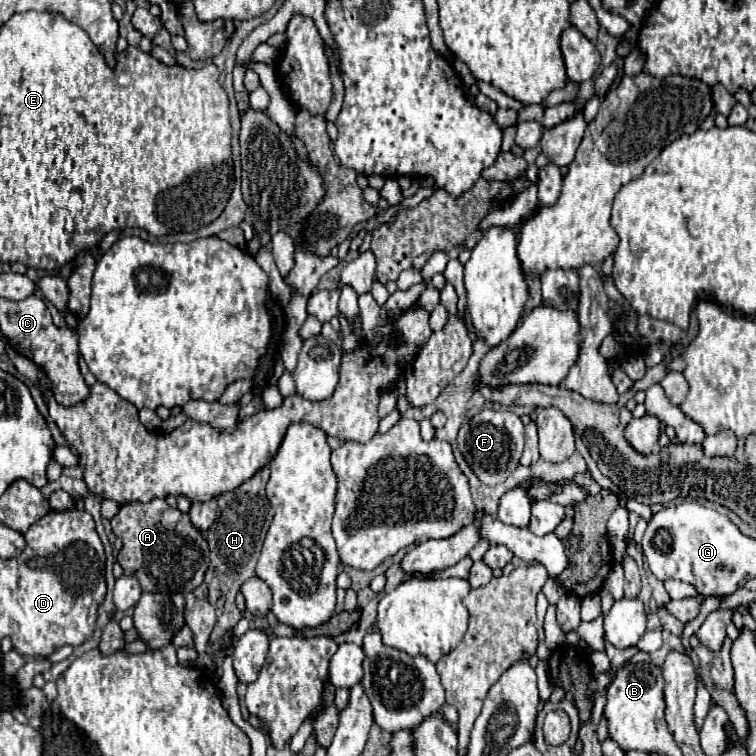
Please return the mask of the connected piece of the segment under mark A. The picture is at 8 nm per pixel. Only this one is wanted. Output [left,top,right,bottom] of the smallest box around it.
[112,498,210,594]

